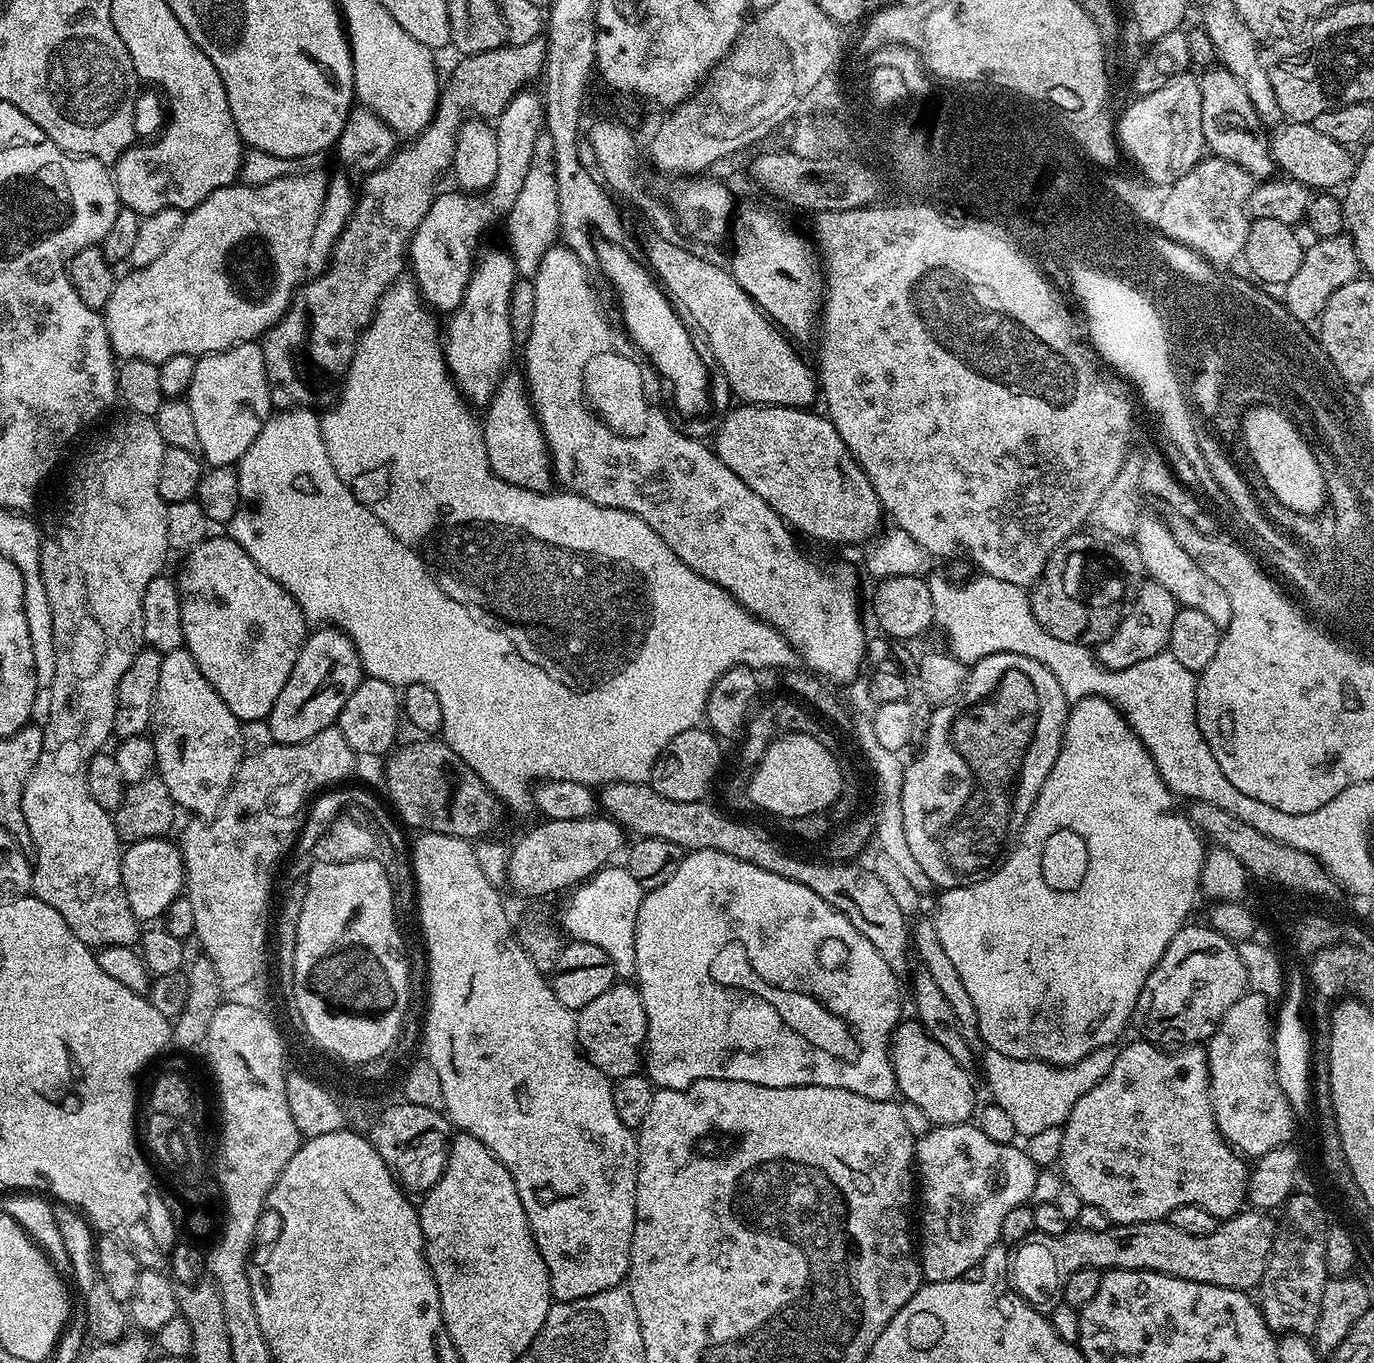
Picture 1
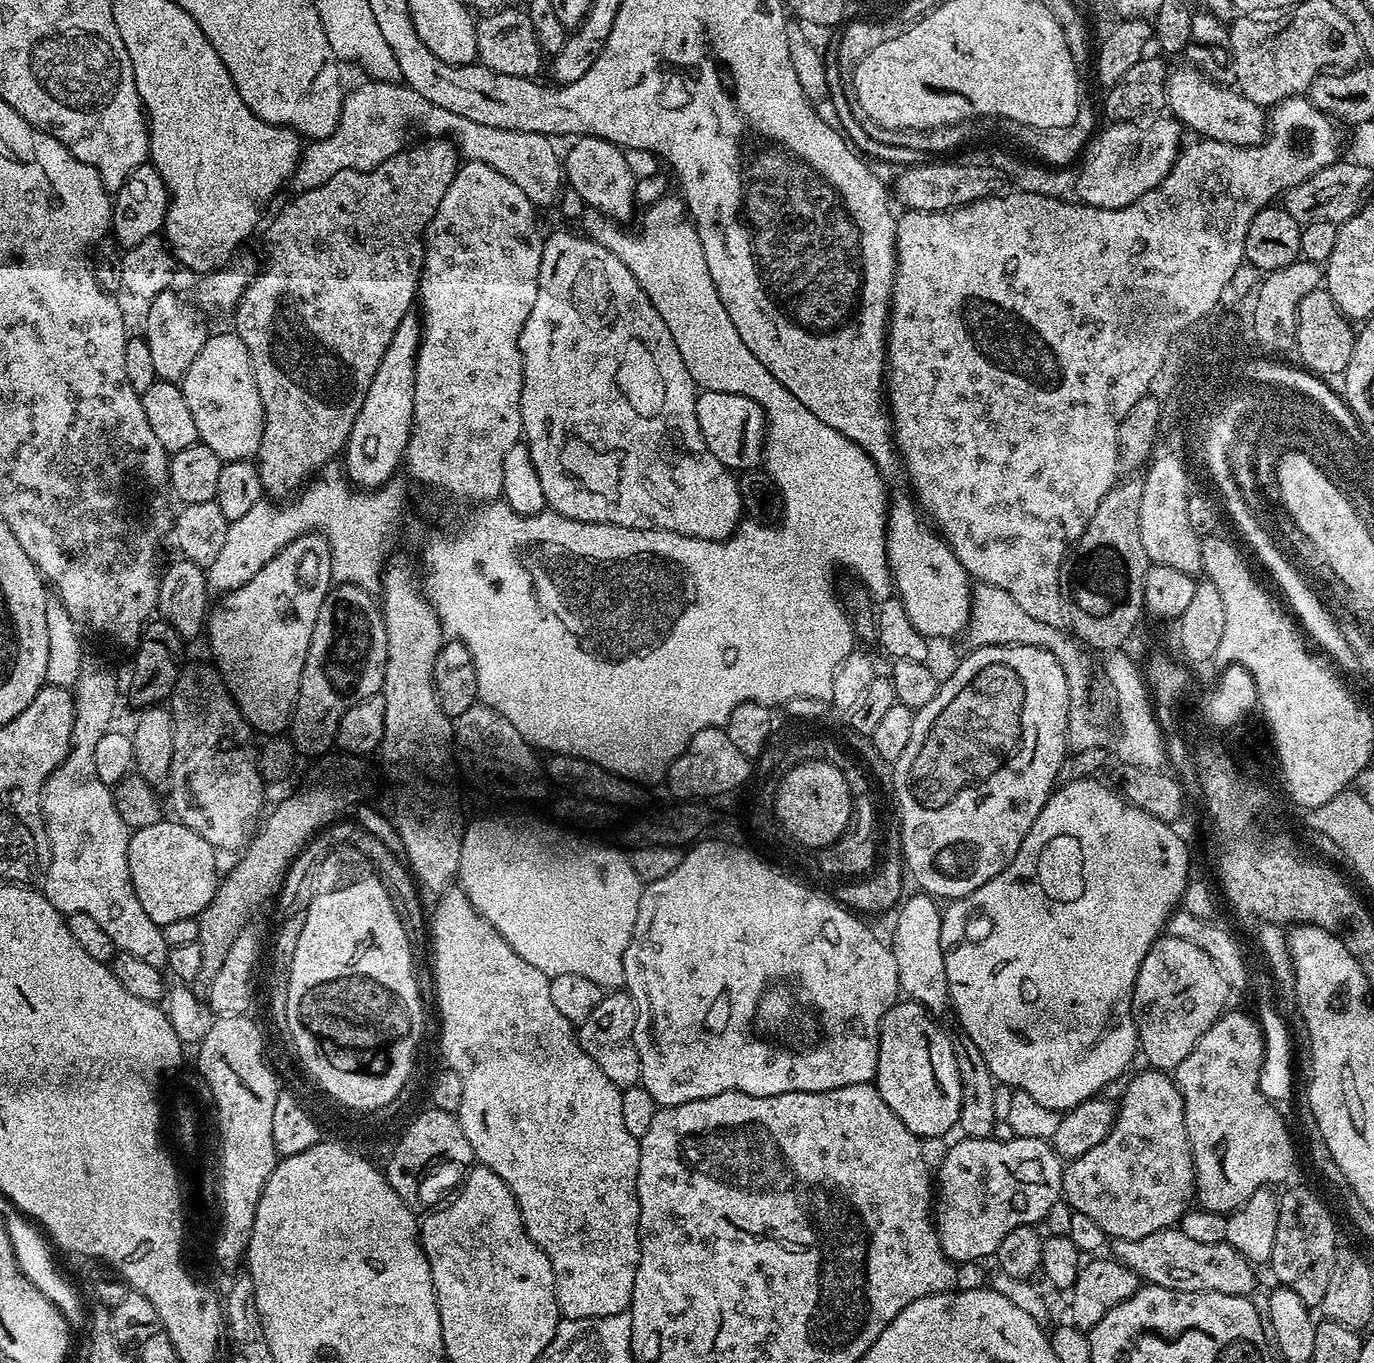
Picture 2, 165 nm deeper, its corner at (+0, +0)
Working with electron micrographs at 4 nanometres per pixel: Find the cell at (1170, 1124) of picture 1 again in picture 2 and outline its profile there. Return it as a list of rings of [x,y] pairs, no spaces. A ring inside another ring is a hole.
[[[1147,1071],[1127,1081],[1124,1093],[1118,1099],[1116,1121],[1110,1134],[1064,1169],[1063,1199],[1068,1201],[1073,1212],[1087,1214],[1093,1222],[1098,1222],[1098,1226],[1102,1226],[1104,1233],[1112,1240],[1141,1240],[1146,1238],[1146,1234],[1179,1225],[1193,1203],[1196,1191],[1196,1167],[1186,1134],[1180,1087],[1167,1071]]]

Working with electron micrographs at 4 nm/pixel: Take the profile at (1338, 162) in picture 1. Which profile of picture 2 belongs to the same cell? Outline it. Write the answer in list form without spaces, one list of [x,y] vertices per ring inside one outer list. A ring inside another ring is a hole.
[[[1190,66],[1169,75],[1167,94],[1165,96],[1167,107],[1171,115],[1183,127],[1188,127],[1205,139],[1226,142],[1230,145],[1241,145],[1249,148],[1258,145],[1267,135],[1267,113],[1260,105],[1250,102],[1249,99],[1233,87],[1217,84],[1208,79]]]

